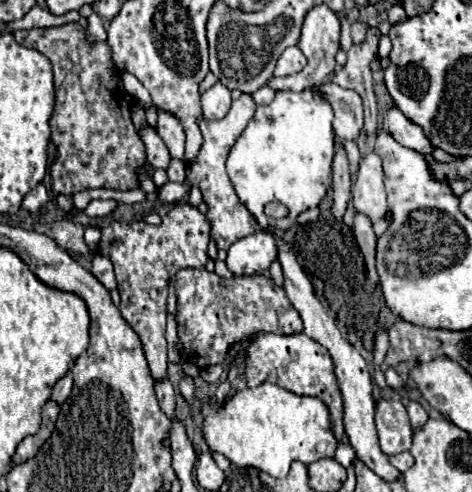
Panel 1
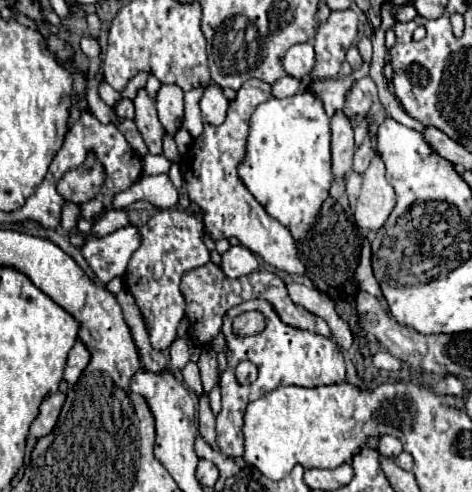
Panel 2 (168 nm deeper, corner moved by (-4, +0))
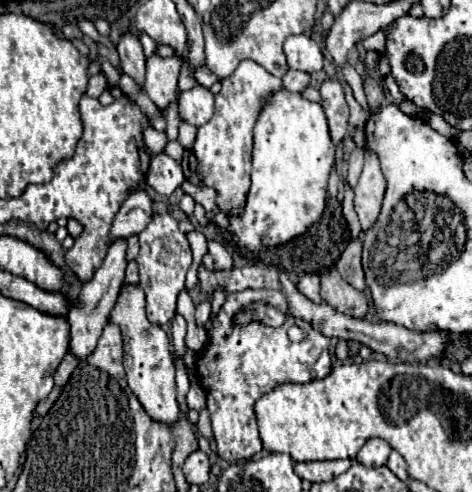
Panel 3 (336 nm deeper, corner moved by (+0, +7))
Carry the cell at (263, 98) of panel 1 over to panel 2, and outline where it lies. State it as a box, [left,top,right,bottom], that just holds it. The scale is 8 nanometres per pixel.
[272,77,306,99]

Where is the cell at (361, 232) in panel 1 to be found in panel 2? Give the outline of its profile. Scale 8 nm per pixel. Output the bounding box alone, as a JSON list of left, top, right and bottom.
[356,239,382,295]

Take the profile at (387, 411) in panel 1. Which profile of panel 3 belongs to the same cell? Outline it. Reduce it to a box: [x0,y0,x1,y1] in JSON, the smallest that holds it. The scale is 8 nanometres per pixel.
[356,438,392,468]

